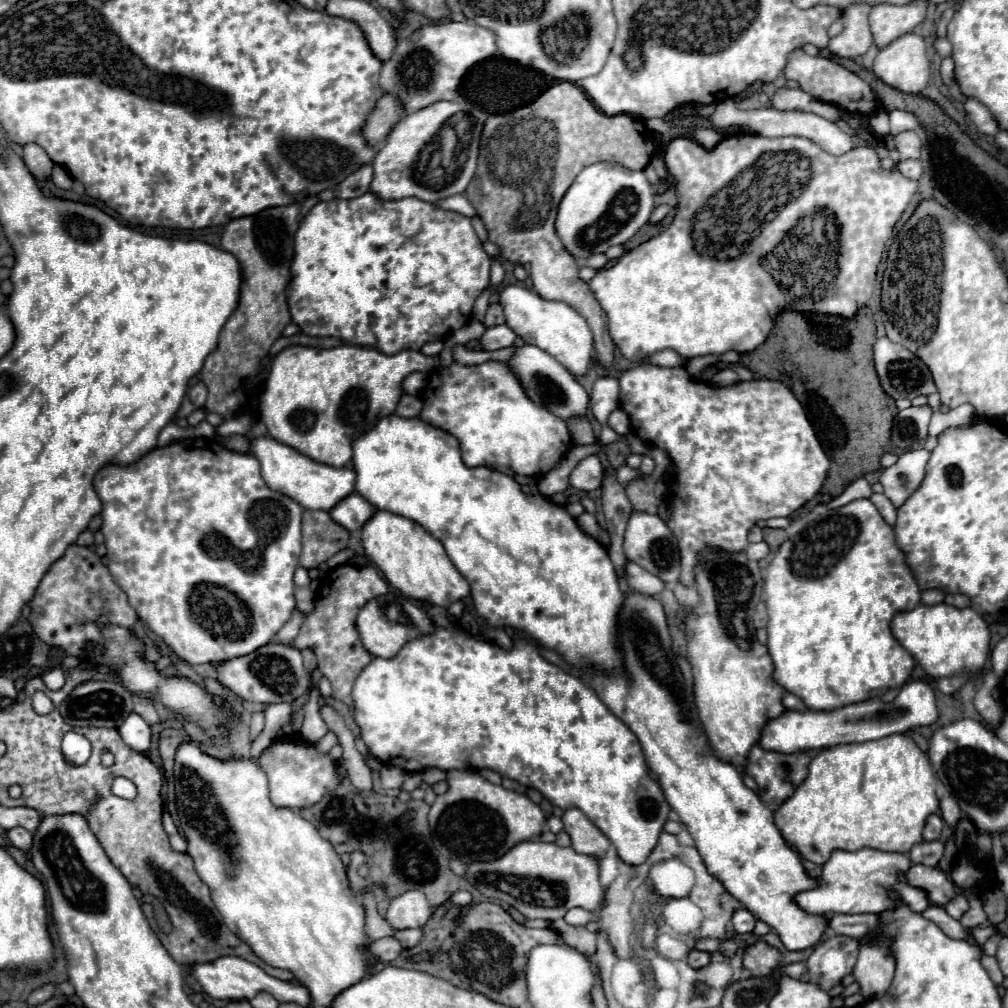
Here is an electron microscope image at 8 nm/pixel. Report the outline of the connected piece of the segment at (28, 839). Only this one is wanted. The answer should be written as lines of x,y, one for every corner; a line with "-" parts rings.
12,828
12,830
8,830
8,840
18,850
24,850
26,852
32,846
32,832
28,832
26,828

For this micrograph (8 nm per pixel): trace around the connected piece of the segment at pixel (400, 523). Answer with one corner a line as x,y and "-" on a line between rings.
376,510
362,528
362,548
368,560
382,570
386,580
414,600
428,600
436,606
448,608
470,594
468,580
456,570
442,542
410,518

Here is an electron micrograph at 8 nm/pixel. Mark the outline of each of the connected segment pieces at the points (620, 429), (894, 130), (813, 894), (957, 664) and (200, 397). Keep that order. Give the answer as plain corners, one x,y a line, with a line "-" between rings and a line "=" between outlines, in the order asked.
618,408
618,410
614,410
614,412
610,414
608,424
610,424
610,428
612,428
614,432
618,432
618,434
628,434
628,432
630,432
628,414
626,414
622,408
=
892,110
890,112
890,136
896,136
896,134
906,132
906,130
914,130
918,126
920,126
920,122
914,114
904,112
904,110
=
862,848
856,852
834,850
828,862
822,866
820,876
816,878
816,888
798,892
794,900
808,914
880,914
894,906
888,890
896,890
902,896
904,904
908,904
914,912
924,912
930,904
926,892
910,884
898,882
898,874
906,872
910,864
910,858
904,854
892,854
872,848
=
918,604
912,610
904,610
904,612
896,612
896,616
890,622
890,630
892,636
912,654
912,658
924,668
924,672
932,678
944,678
944,676
952,676
958,674
962,670
966,672
978,672
982,668
982,664
986,662
988,654
990,654
990,630
984,622
984,618
974,612
972,608
954,608
950,604
=
198,380
198,384
194,384
194,386
188,390
188,398
190,398
192,404
198,406
198,408
204,406
204,402
206,402
206,394
208,394
208,390
206,390
206,384
204,384
202,380

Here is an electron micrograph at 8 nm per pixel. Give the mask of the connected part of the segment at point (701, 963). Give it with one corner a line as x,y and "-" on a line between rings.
692,950
690,956
688,956
688,964
690,964
692,968
704,968
708,962
710,962
710,954
708,954
708,952

